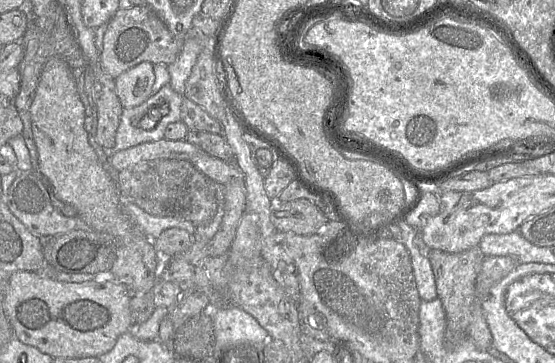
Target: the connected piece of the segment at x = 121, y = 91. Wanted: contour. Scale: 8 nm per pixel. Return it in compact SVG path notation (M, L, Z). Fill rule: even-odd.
M142 62L120 74L115 83L122 106L131 108L148 100L154 81L154 64L151 62Z

